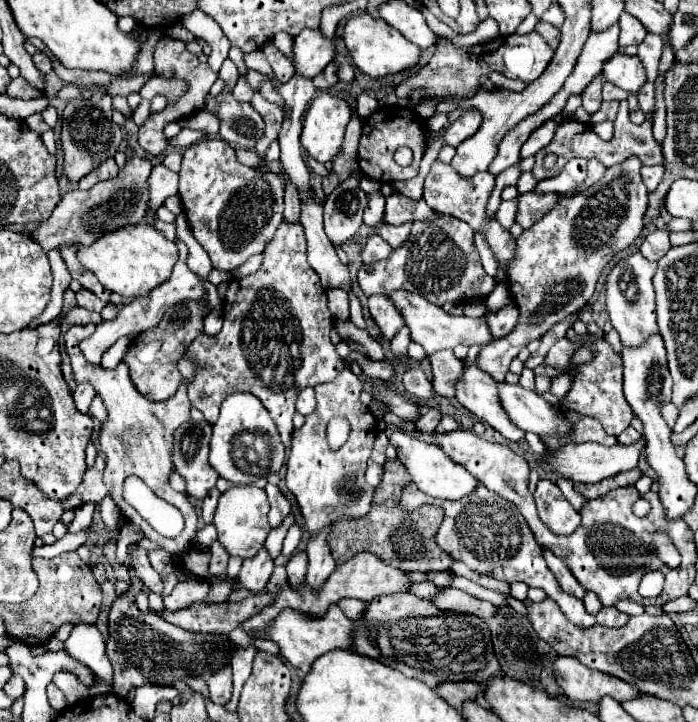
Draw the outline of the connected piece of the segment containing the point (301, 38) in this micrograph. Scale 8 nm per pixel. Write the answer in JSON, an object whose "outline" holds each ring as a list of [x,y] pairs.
{"outline":[[[302,29],[294,39],[296,69],[304,77],[316,77],[336,55],[336,47],[320,29]]]}

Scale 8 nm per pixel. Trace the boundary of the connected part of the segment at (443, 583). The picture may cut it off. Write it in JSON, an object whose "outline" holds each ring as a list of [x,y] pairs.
{"outline":[[[452,570],[440,573],[428,572],[427,578],[429,582],[434,583],[438,587],[449,587],[453,575],[455,575],[455,573]]]}

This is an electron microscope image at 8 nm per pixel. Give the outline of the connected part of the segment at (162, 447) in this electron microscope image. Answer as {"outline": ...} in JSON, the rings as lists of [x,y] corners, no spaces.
{"outline":[[[186,355],[182,356],[178,361],[178,370],[184,376],[184,383],[179,386],[174,397],[160,401],[160,403],[152,403],[148,401],[144,395],[140,395],[136,391],[136,387],[130,381],[128,375],[128,367],[126,365],[118,365],[112,371],[104,371],[104,369],[96,369],[96,367],[88,367],[88,363],[84,363],[84,359],[72,359],[72,371],[76,375],[76,381],[80,381],[80,373],[94,385],[94,389],[102,395],[102,401],[106,403],[108,409],[108,421],[102,423],[100,429],[100,449],[106,455],[106,471],[104,471],[104,483],[106,487],[112,489],[112,499],[122,505],[120,501],[120,485],[124,483],[126,477],[136,475],[140,477],[156,495],[164,497],[164,491],[170,491],[168,487],[168,477],[172,473],[172,433],[184,423],[190,421],[190,403],[186,397],[186,385],[189,385],[196,374],[196,365]]]}

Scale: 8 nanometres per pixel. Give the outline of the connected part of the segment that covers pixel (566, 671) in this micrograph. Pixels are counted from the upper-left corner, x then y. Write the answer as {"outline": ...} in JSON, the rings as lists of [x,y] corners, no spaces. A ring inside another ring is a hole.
{"outline":[[[558,657],[554,671],[558,675],[560,687],[572,701],[600,703],[602,697],[612,697],[618,703],[624,703],[642,695],[630,683],[624,683],[622,679],[616,679],[612,675],[604,675],[596,669],[588,669],[574,657]]]}

